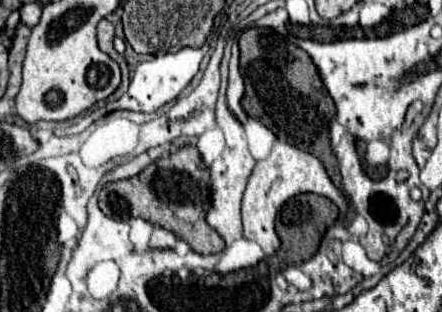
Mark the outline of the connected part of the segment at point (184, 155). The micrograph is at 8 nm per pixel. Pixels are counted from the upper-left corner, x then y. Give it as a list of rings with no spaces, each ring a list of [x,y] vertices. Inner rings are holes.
[[[185,145],[177,153],[157,159],[131,179],[107,183],[99,193],[99,207],[107,217],[113,215],[113,219],[119,221],[127,221],[129,217],[147,219],[153,225],[169,229],[179,239],[185,239],[189,247],[201,255],[211,255],[225,249],[225,241],[221,241],[221,237],[205,221],[209,201],[209,167],[203,163],[195,145]]]

